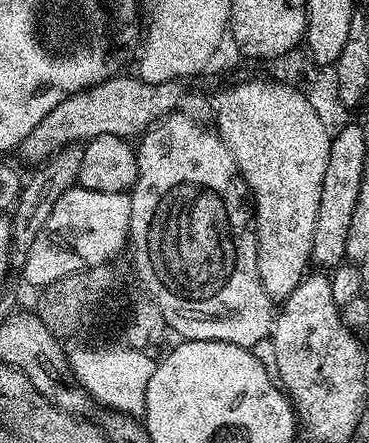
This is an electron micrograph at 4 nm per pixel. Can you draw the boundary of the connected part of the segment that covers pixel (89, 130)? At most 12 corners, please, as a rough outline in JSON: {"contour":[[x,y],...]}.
{"contour":[[114,75],[58,102],[20,144],[39,166],[102,134],[139,138],[177,81]]}

